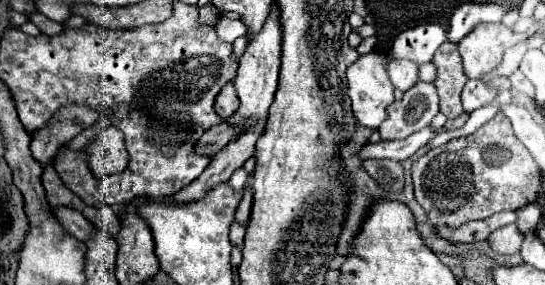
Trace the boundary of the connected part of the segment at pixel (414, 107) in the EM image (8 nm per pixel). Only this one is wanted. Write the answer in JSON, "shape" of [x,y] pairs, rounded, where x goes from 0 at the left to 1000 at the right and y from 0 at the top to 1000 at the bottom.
{"shape":[[[767,284],[756,312],[749,312],[741,326],[741,347],[723,354],[712,375],[712,411],[708,411],[708,425],[701,425],[694,460],[697,460],[701,488],[745,488],[749,474],[785,446],[793,432],[793,418],[804,404],[804,389],[807,389],[807,347],[800,340],[800,305],[793,291]]]}

